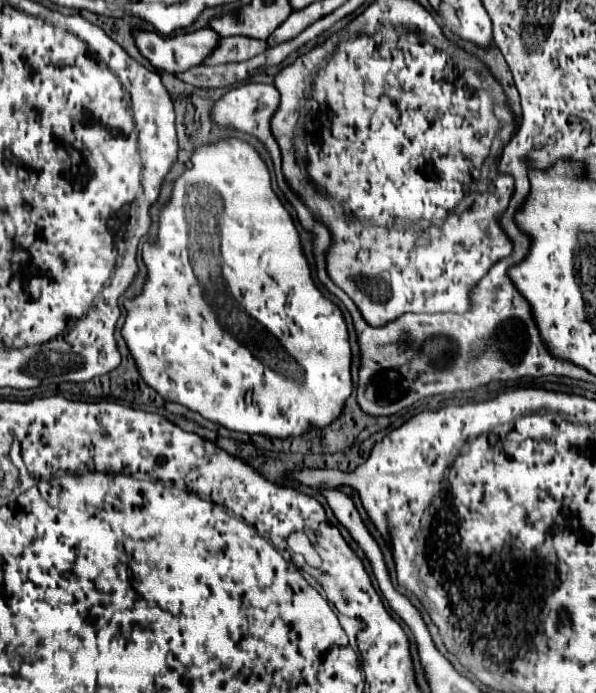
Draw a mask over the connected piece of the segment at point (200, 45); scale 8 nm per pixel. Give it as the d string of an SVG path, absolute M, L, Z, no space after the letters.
M133 27L131 35L141 55L149 59L155 69L167 73L179 73L199 65L207 57L207 51L219 41L219 35L211 29L161 37L155 31Z

